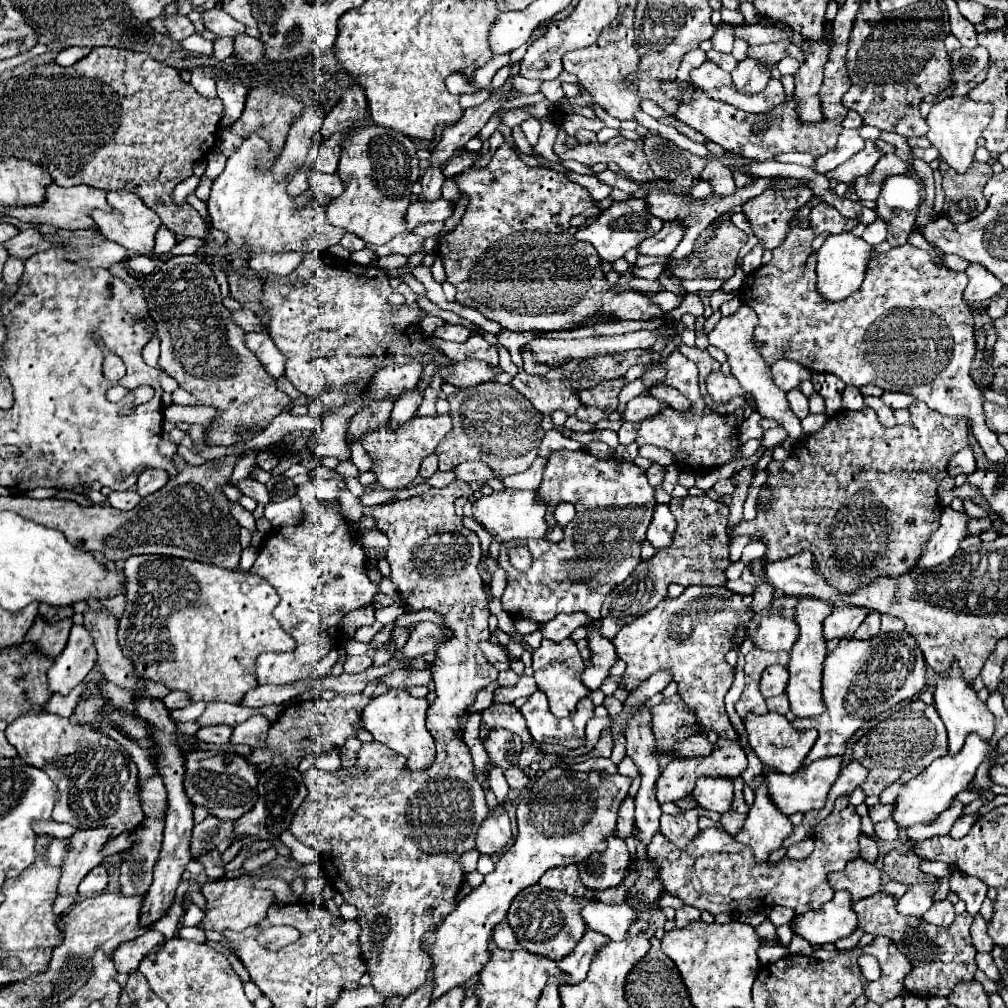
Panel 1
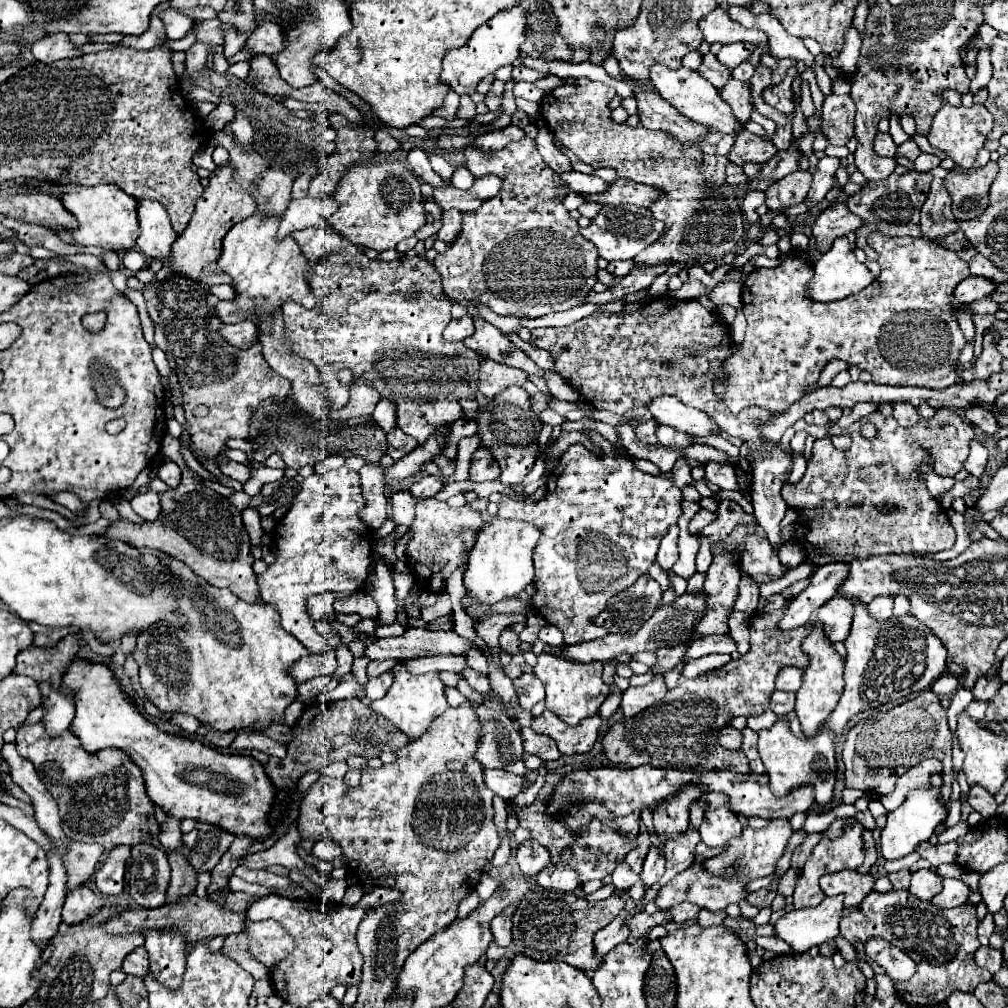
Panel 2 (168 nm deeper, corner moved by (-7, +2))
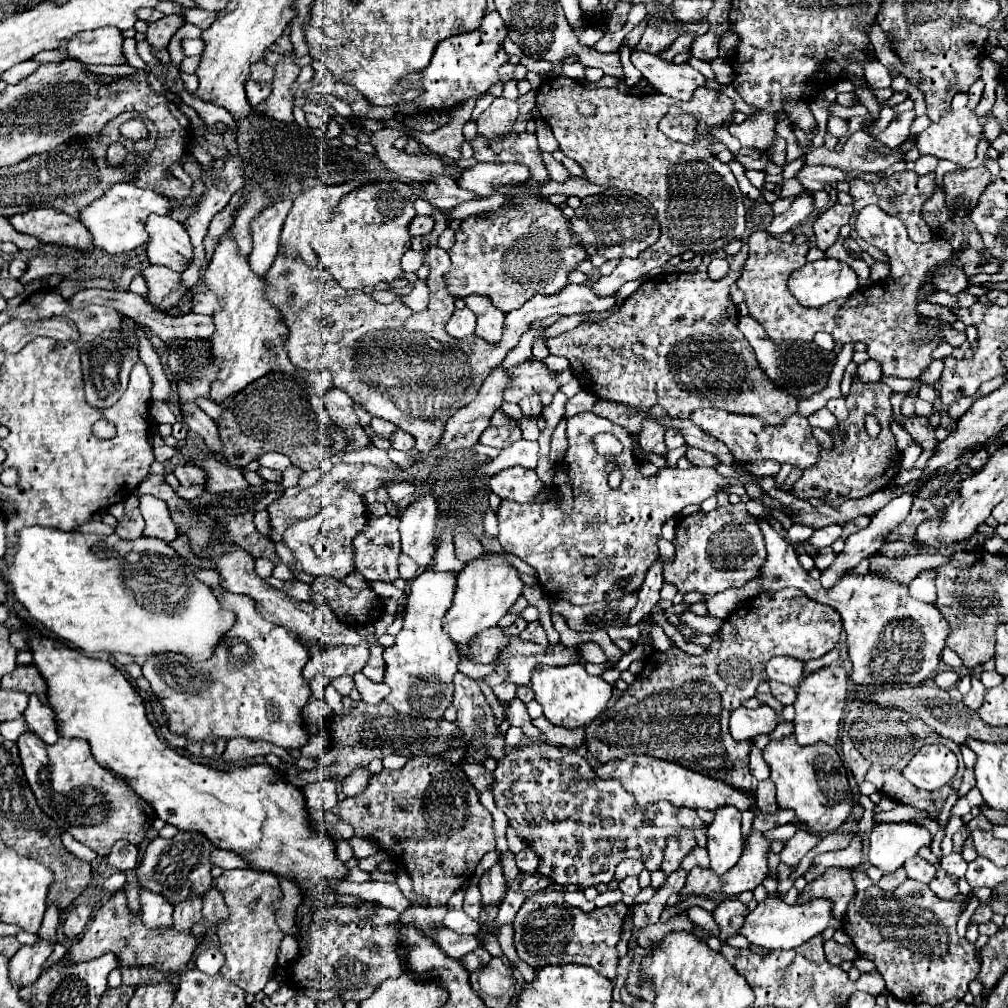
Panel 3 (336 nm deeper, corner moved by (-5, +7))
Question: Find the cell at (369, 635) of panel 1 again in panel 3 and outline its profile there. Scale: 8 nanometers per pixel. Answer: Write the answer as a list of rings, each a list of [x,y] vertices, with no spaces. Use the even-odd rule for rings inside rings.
[[[381,516],[367,522],[355,536],[355,570],[369,582],[393,582],[399,578],[397,558],[399,544],[399,516]]]

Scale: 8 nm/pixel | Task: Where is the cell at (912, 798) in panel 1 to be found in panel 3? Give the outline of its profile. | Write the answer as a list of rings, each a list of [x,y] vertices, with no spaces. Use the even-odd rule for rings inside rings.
[[[885,822],[877,824],[869,836],[869,862],[891,874],[909,858],[917,856],[921,848],[931,846],[933,838],[925,826],[913,822]]]

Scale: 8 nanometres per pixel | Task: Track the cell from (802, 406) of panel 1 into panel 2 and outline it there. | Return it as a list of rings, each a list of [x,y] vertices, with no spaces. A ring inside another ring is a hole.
[[[815,409],[815,411],[809,411],[809,413],[805,415],[805,421],[807,421],[809,425],[819,425],[819,427],[825,427],[825,425],[829,425],[829,417],[827,417],[823,411],[819,411],[819,409]]]

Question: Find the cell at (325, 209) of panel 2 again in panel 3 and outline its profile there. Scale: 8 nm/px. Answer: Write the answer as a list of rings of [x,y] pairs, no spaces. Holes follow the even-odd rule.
[[[285,198],[281,202],[275,202],[259,218],[255,218],[251,226],[251,238],[253,238],[253,252],[249,254],[249,266],[257,274],[267,274],[271,268],[271,262],[279,254],[279,240],[281,240],[281,228],[283,222],[291,210],[293,200]]]

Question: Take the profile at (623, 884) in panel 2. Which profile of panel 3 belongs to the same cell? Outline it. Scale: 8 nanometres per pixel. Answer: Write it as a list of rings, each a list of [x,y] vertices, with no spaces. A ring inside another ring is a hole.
[[[629,876],[629,878],[621,880],[621,882],[619,882],[619,890],[621,890],[625,896],[635,898],[635,896],[639,894],[639,884],[637,884],[637,878],[635,878],[635,876]]]

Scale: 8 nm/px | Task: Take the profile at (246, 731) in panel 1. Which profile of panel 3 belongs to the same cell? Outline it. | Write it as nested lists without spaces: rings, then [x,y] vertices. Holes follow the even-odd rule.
[[[231,738],[227,742],[223,758],[225,760],[241,760],[241,758],[263,756],[263,754],[277,754],[279,758],[295,764],[295,760],[285,748],[279,748],[279,746],[275,746],[271,742],[265,742],[265,740],[249,740],[249,738]]]

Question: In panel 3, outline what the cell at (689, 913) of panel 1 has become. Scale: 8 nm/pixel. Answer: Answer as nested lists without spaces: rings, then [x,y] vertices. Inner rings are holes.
[[[725,900],[721,902],[715,910],[713,910],[713,918],[719,926],[719,938],[721,940],[727,940],[731,936],[737,936],[739,930],[743,928],[743,922],[747,918],[749,910],[743,902],[739,900]],[[745,912],[745,916],[743,916]]]

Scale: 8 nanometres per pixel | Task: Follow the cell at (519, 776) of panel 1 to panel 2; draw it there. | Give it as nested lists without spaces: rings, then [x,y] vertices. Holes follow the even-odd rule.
[[[485,769],[485,785],[501,799],[511,801],[517,797],[519,791],[529,787],[527,777],[517,777],[513,773],[501,771],[501,769]]]

